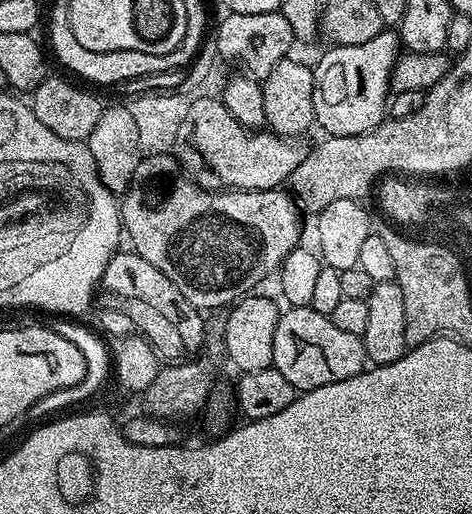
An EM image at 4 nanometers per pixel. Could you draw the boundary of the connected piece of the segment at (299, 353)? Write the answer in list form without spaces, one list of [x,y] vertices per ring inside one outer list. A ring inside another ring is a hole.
[[[287,307],[280,312],[277,331],[273,335],[271,363],[274,369],[281,371],[281,375],[285,375],[285,379],[289,379],[289,383],[293,383],[297,391],[306,391],[325,387],[329,383],[341,383],[341,379],[353,379],[353,375],[364,372],[368,359],[363,338],[340,331],[331,322],[330,317],[321,315],[309,307]]]

